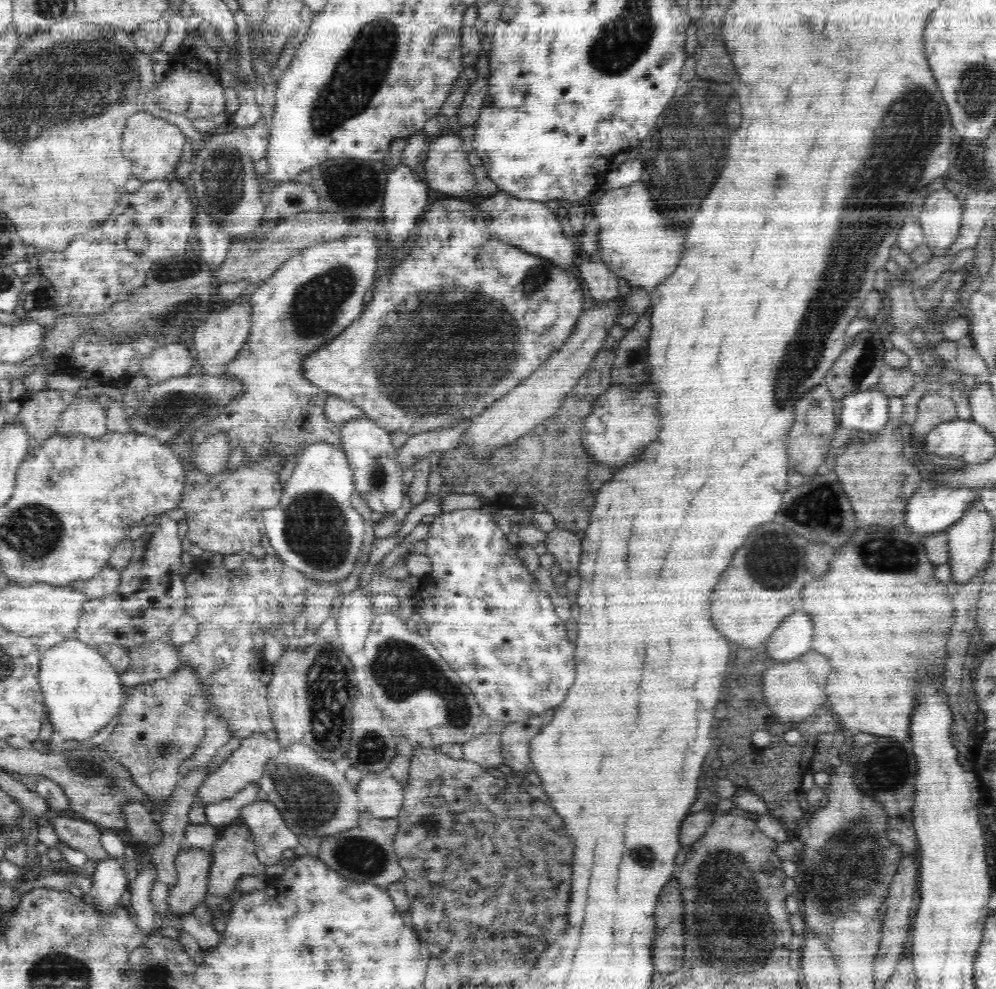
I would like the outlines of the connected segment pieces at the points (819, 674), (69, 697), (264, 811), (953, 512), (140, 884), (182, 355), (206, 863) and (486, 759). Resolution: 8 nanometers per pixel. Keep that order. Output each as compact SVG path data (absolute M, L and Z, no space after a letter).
M806 652L798 660L776 663L766 668L760 678L762 696L775 723L793 727L798 722L808 719L818 707L827 705L825 686L830 672L832 672L832 666L828 658L824 658L822 654L814 654L814 652Z
M78 640L56 644L44 654L40 662L40 688L61 743L89 743L120 712L125 687L116 672L98 650Z
M260 797L239 812L252 834L255 855L264 867L277 864L282 852L298 846L298 837L287 827L280 811L265 797Z
M922 485L910 496L905 508L903 526L910 530L918 538L944 531L958 522L968 507L971 507L979 499L980 490L968 490L967 488L940 488L931 485Z
M155 868L139 869L135 880L130 883L129 898L126 899L126 904L134 913L134 921L146 936L157 932L154 931L155 908L150 899L150 888L154 888L157 879Z
M168 343L144 357L141 372L148 379L170 380L194 371L194 364L192 351L186 349L182 343Z
M196 848L183 849L177 854L175 868L178 880L169 889L168 905L171 914L180 918L203 903L208 890L212 857L210 853Z
M492 721L486 734L462 744L464 759L482 765L482 768L486 770L492 766L503 768L501 736L506 726L504 722Z

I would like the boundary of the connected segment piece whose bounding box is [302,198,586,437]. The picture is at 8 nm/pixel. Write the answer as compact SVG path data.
M436 200L434 206L424 214L422 224L418 230L428 230L426 234L420 234L416 238L416 244L412 246L410 254L400 261L388 276L382 275L375 284L369 298L365 303L362 318L358 318L338 334L332 342L326 342L320 350L306 356L302 362L302 373L310 380L311 384L318 386L329 395L335 395L352 404L359 406L366 417L372 419L389 433L404 432L409 437L422 432L432 432L436 428L450 428L458 424L464 418L477 417L487 408L490 408L499 398L505 397L517 385L528 378L555 350L558 350L572 334L578 317L584 312L585 291L581 280L576 279L570 270L564 270L556 266L547 258L528 254L514 246L508 246L504 242L498 242L496 238L484 238L480 246L466 246L460 244L460 228L466 226L466 218L474 222L474 218L480 218L480 210L468 202L462 200Z

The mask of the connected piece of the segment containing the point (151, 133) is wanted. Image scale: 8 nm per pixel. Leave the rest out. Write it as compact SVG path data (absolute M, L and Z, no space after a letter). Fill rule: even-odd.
M143 111L134 114L128 120L122 136L121 148L124 156L134 162L134 168L138 168L134 170L136 172L134 177L146 183L173 177L175 169L180 164L185 142L186 137L177 125Z

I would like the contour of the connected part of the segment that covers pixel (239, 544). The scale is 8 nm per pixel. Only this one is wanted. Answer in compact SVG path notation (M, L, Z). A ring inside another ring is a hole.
M268 450L256 462L242 463L241 469L227 469L214 476L204 474L199 468L186 472L185 488L177 507L185 512L189 530L186 537L191 544L222 555L247 556L264 536L264 510L276 506L282 496L276 472L280 472L285 462L285 456L275 450Z

